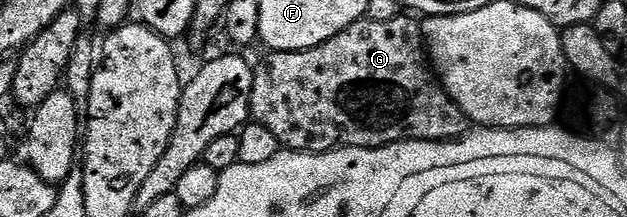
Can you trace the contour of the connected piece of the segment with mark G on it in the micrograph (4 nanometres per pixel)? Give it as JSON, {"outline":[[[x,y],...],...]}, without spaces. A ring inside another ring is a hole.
{"outline":[[[400,16],[393,20],[360,20],[354,22],[349,28],[337,32],[325,44],[317,44],[308,50],[276,50],[266,55],[263,67],[255,70],[253,80],[253,92],[251,93],[251,118],[256,122],[262,122],[273,136],[277,136],[280,147],[285,150],[296,150],[302,154],[324,154],[330,150],[341,150],[344,146],[349,148],[381,148],[394,142],[454,142],[456,138],[462,138],[469,130],[469,119],[465,112],[454,100],[447,95],[447,91],[437,81],[432,67],[429,65],[428,55],[425,53],[423,40],[423,27],[418,21]]]}

